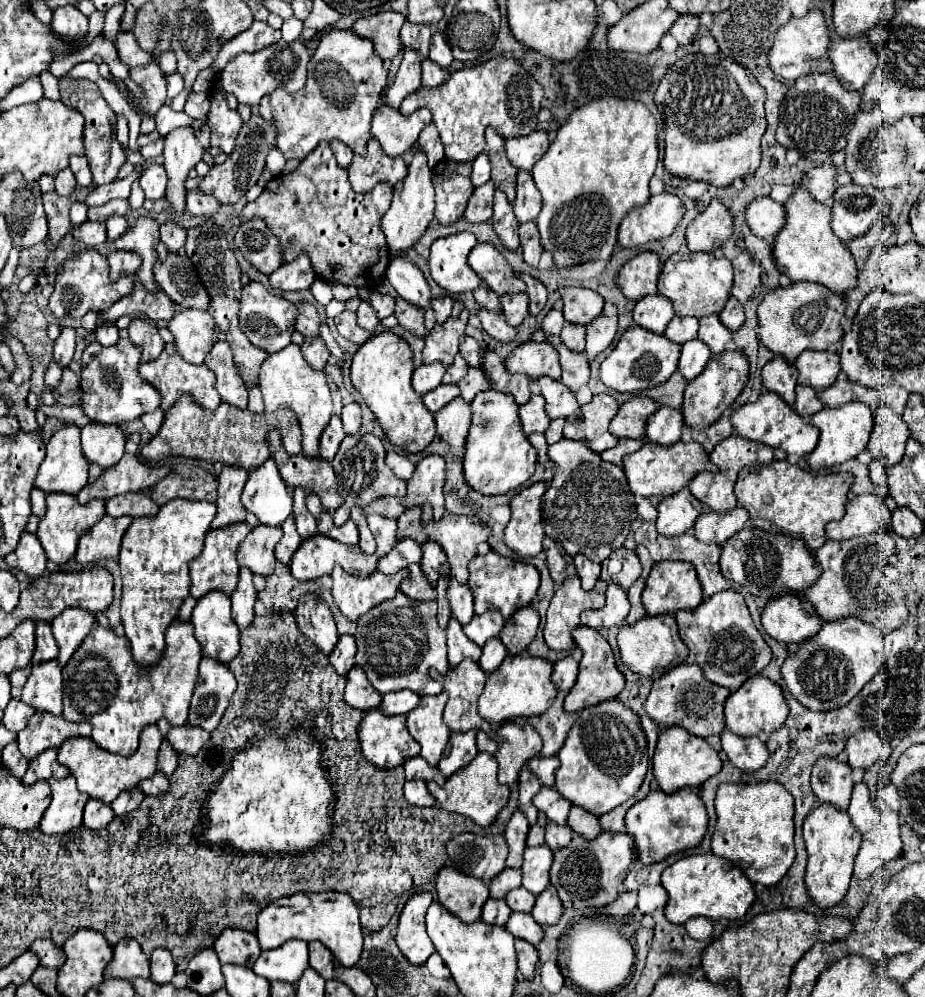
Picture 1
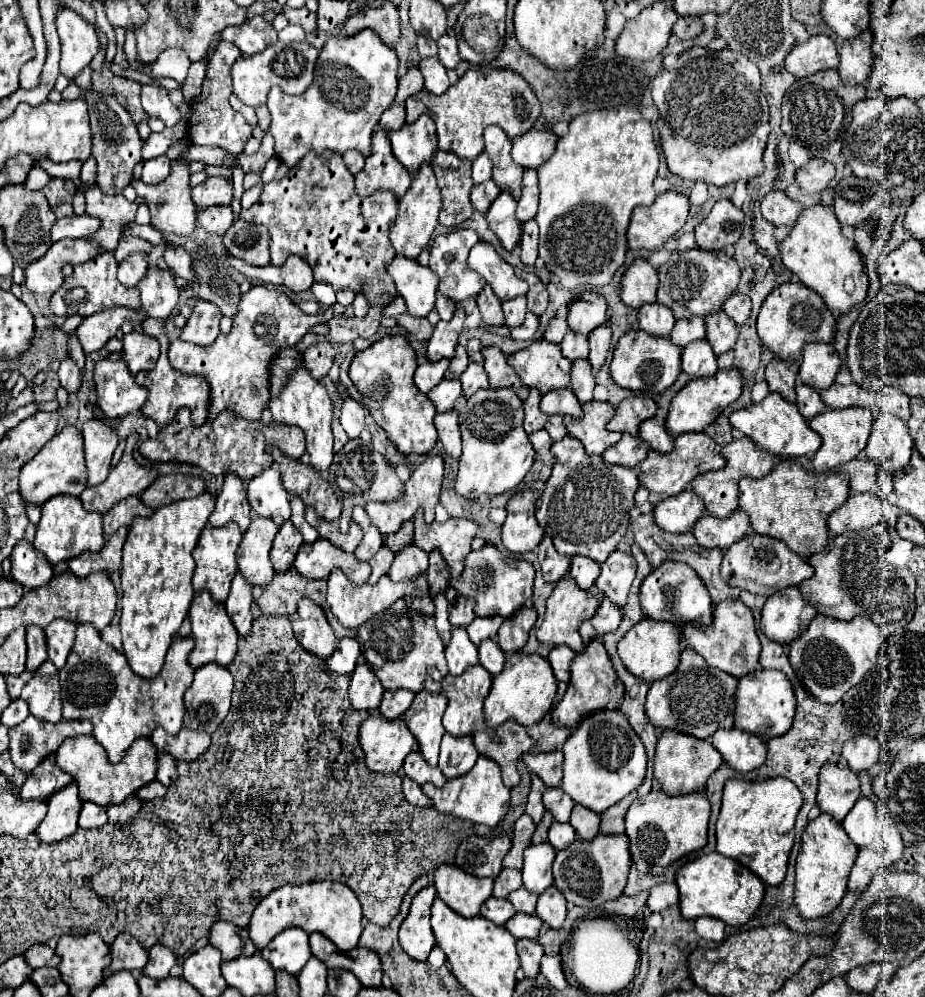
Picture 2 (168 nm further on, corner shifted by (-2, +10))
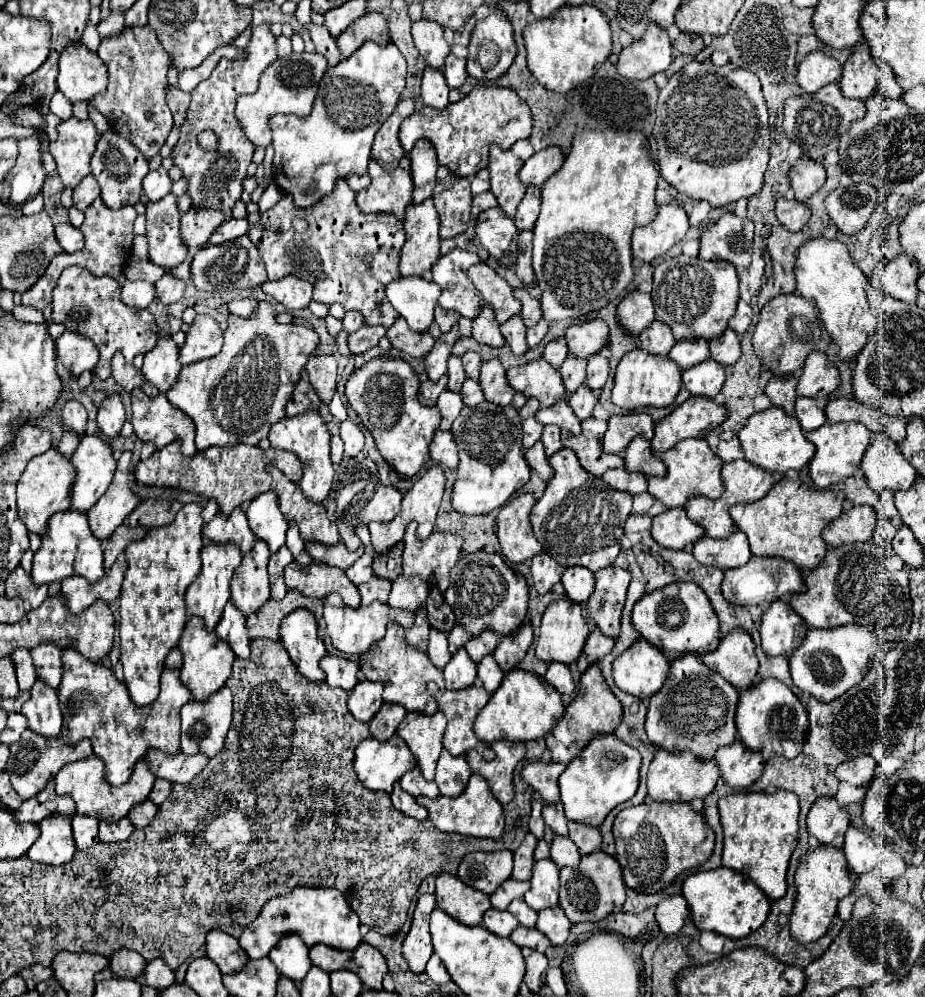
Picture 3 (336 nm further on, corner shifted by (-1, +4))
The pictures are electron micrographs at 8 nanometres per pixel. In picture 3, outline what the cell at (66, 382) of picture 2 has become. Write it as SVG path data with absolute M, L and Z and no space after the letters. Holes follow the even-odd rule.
M69 400L63 406L63 412L61 412L61 430L63 432L71 430L77 436L85 436L85 430L87 430L87 410L77 400Z

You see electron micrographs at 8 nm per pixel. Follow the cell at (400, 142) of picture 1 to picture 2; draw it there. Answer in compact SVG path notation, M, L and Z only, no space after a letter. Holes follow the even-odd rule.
M422 114L414 124L404 124L398 132L388 132L394 156L408 168L416 172L422 162L432 162L436 152L436 128L434 120Z

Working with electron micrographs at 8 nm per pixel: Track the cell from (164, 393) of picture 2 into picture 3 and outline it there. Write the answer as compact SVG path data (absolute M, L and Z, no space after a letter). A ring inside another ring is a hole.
M139 388L131 392L131 400L133 400L133 416L131 416L131 424L133 424L133 432L139 440L143 442L151 442L153 446L163 448L167 444L171 444L173 440L181 442L181 454L183 456L191 456L195 450L195 426L193 420L187 418L187 414L183 414L181 410L177 410L167 398L165 394L157 394L153 400L141 392Z

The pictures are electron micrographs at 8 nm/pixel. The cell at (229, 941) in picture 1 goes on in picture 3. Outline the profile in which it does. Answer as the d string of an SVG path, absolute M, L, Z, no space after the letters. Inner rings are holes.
M221 930L207 934L207 958L211 958L223 974L239 972L249 960L239 942Z

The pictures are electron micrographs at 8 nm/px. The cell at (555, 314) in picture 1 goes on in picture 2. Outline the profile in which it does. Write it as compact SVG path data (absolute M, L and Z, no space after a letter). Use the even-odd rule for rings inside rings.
M556 316L556 318L552 318L552 320L548 322L546 332L544 332L544 338L546 338L548 342L556 342L556 344L560 344L566 332L568 332L568 324L566 324L566 320Z

